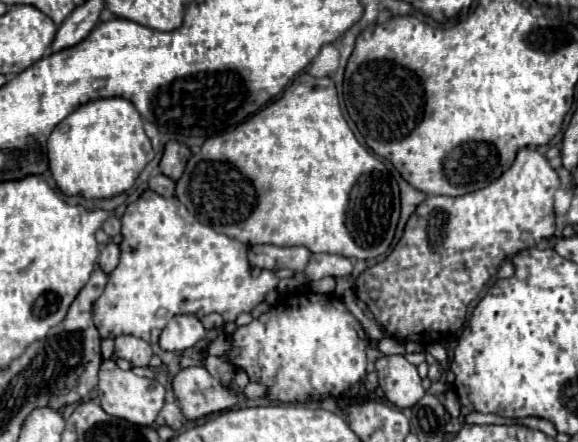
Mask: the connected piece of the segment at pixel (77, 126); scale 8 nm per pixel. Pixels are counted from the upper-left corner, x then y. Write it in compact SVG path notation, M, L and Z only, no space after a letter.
M98 98L78 106L72 114L68 114L50 134L48 138L48 160L50 172L58 184L58 188L72 196L80 194L82 198L112 198L116 194L126 192L144 166L154 158L152 144L144 134L144 124L140 114L136 112L134 104L126 98Z

